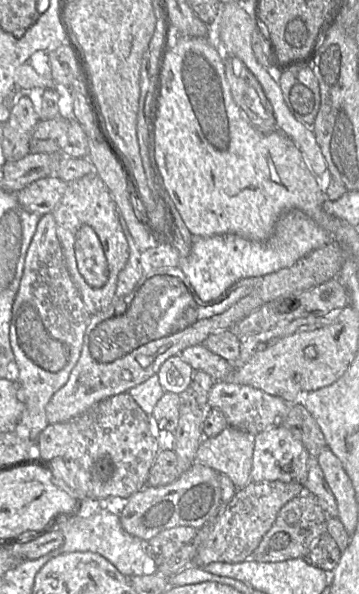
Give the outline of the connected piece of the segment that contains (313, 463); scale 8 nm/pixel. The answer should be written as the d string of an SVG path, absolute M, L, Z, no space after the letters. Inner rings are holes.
M310 456L308 459L308 477L304 483L306 493L318 500L321 508L329 518L338 517L338 508L335 497L327 484L318 459Z

